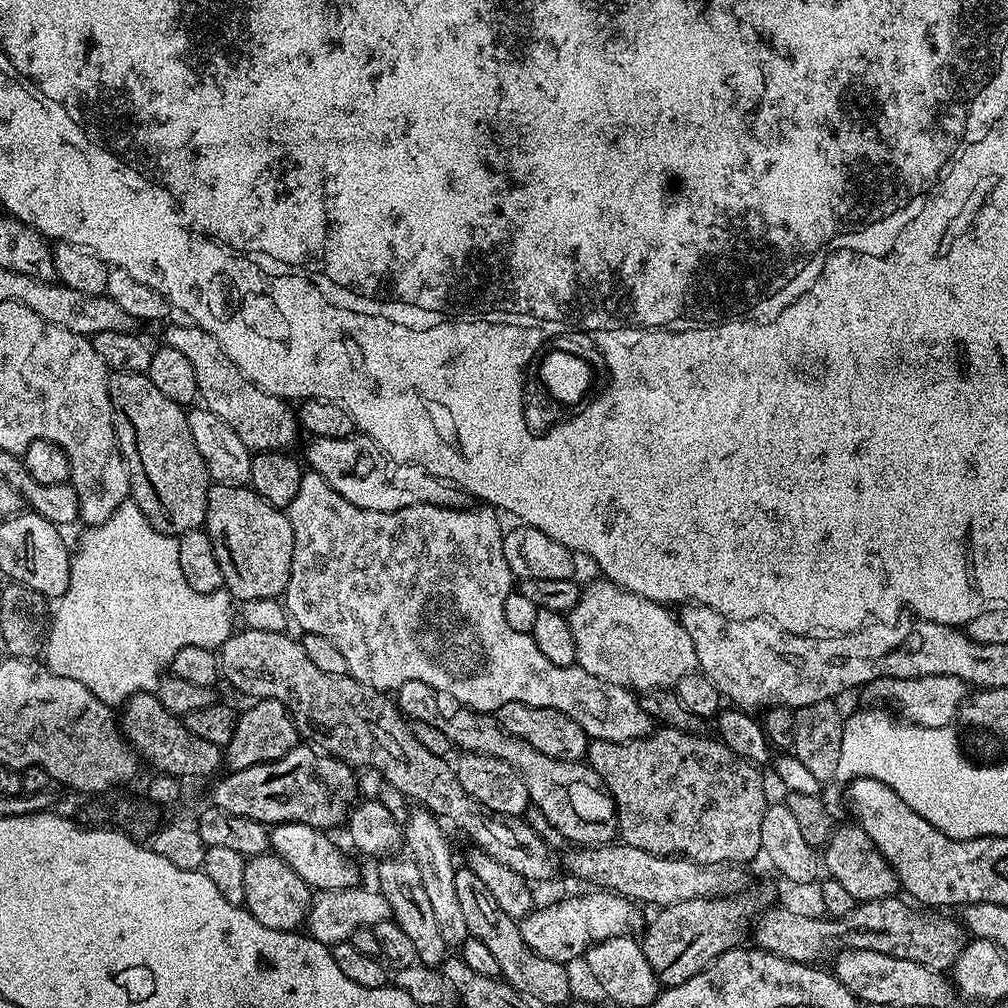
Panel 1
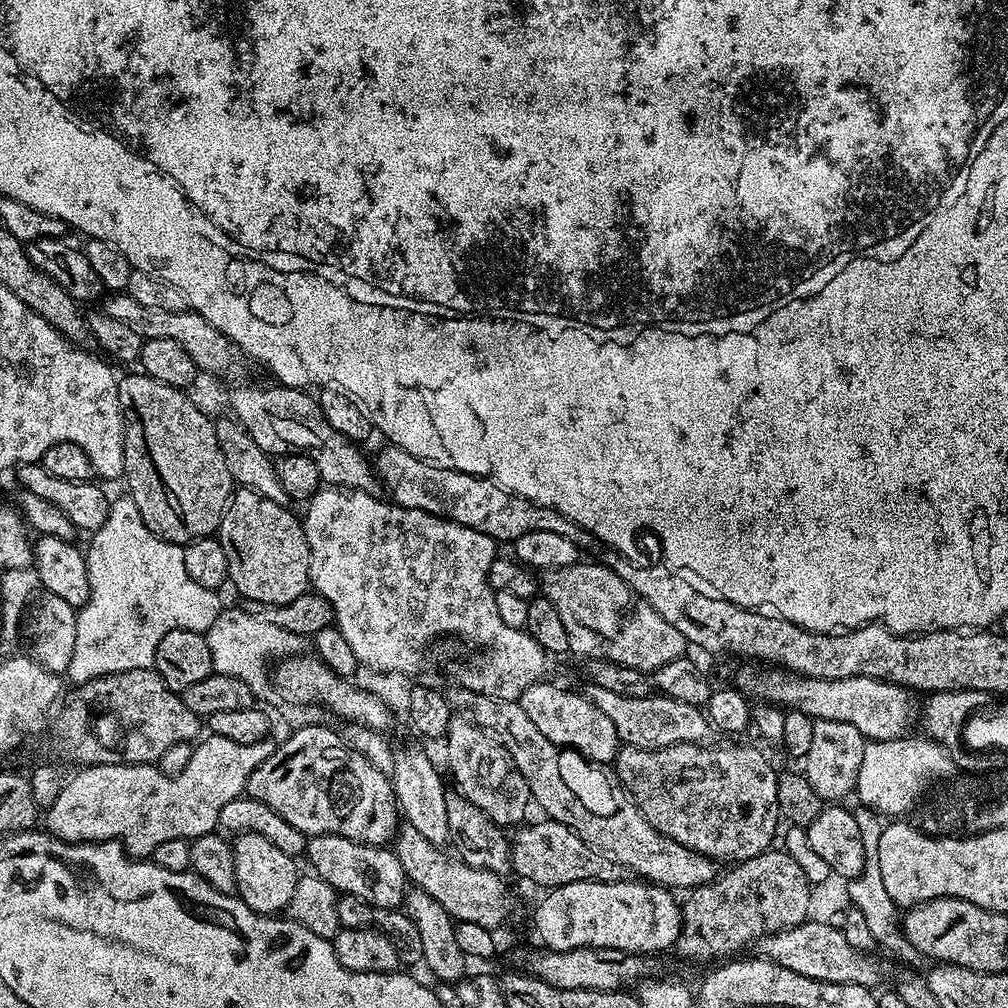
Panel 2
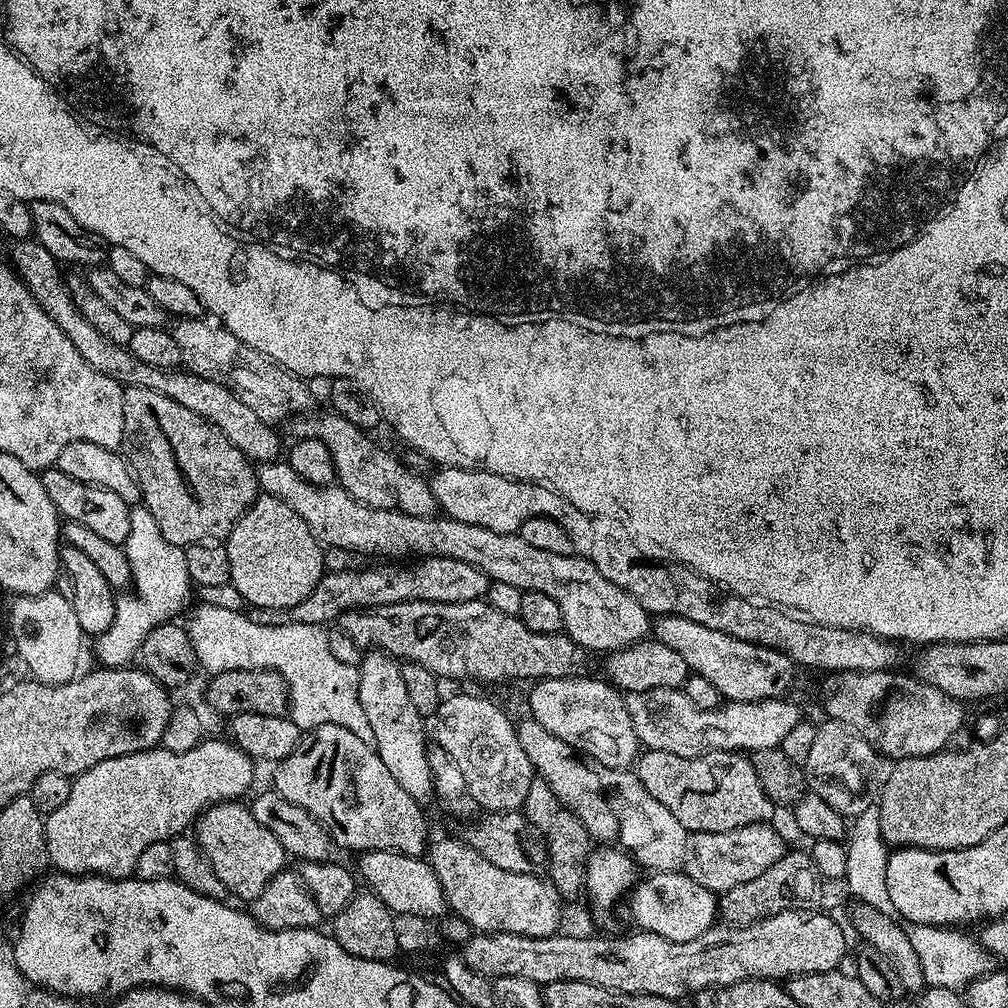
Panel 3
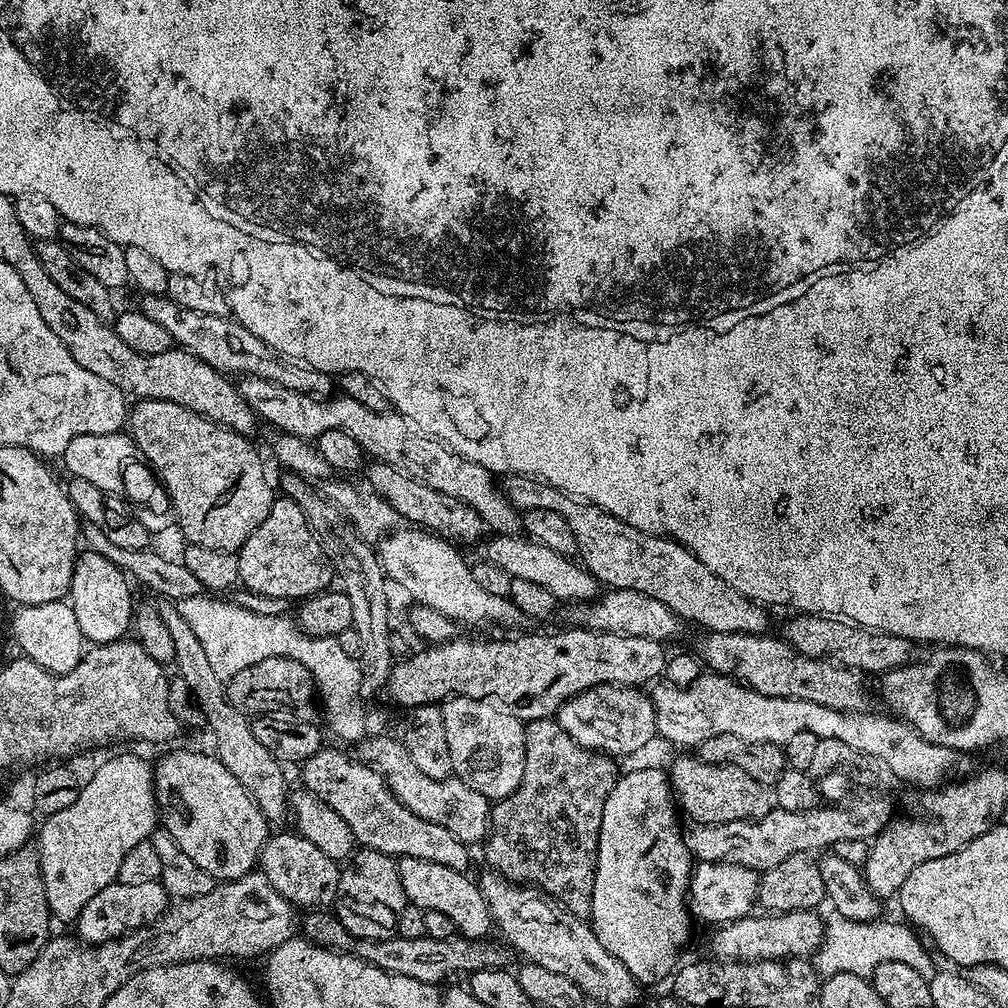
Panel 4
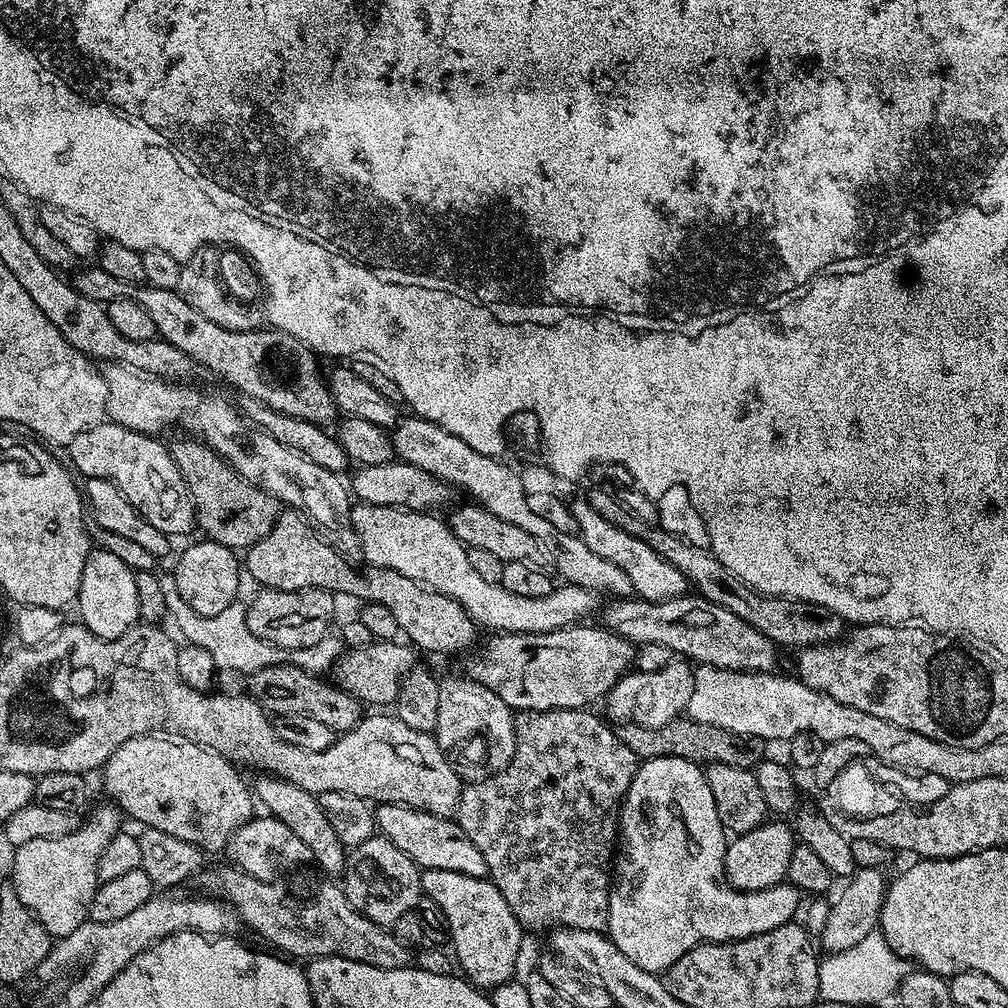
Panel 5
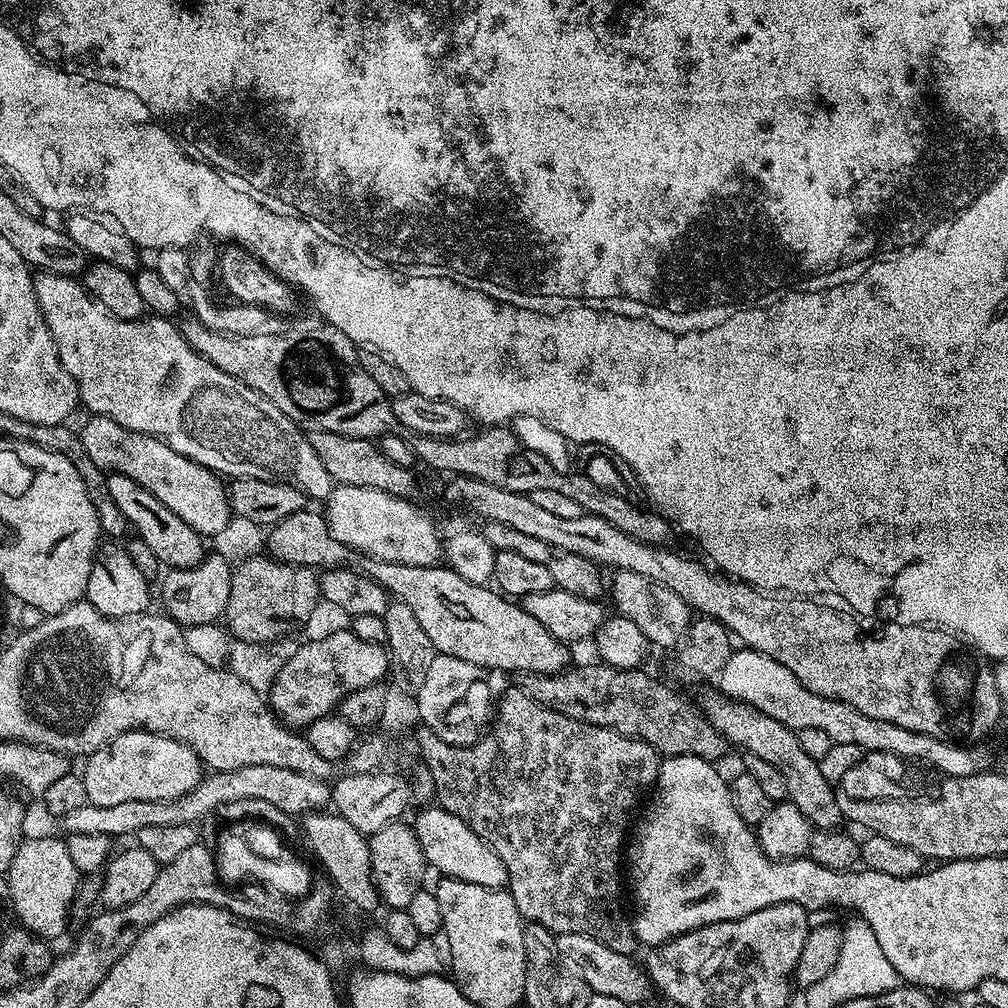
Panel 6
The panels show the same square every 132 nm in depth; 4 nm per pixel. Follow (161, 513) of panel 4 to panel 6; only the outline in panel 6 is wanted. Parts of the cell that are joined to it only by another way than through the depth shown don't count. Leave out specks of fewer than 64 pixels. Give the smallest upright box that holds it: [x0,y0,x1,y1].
[79,415,234,538]

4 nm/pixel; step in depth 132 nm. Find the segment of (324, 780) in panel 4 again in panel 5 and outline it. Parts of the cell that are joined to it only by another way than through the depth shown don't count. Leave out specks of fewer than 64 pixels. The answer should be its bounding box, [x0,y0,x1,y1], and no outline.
[375,804,488,878]

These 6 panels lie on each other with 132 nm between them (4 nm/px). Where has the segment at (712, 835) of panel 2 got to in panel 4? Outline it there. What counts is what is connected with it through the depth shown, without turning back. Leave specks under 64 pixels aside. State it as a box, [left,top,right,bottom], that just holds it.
[670,754,774,825]

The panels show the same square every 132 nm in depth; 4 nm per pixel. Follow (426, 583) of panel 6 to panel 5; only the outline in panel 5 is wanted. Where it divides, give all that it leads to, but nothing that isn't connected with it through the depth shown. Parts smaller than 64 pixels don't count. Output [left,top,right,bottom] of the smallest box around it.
[246,510,477,654]

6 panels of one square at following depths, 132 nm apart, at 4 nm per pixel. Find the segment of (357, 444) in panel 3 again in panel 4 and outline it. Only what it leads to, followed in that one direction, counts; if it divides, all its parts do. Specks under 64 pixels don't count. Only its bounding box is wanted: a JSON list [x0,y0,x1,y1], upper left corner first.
[367,463,485,546]

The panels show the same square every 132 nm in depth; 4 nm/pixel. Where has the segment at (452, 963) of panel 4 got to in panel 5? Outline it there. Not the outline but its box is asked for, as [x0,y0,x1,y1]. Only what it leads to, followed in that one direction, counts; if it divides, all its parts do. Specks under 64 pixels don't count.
[198,867,409,970]

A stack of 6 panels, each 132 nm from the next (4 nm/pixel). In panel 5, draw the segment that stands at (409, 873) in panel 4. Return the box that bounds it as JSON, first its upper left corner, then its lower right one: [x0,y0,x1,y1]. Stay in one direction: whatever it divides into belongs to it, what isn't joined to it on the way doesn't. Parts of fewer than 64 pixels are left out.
[420,868,525,990]

